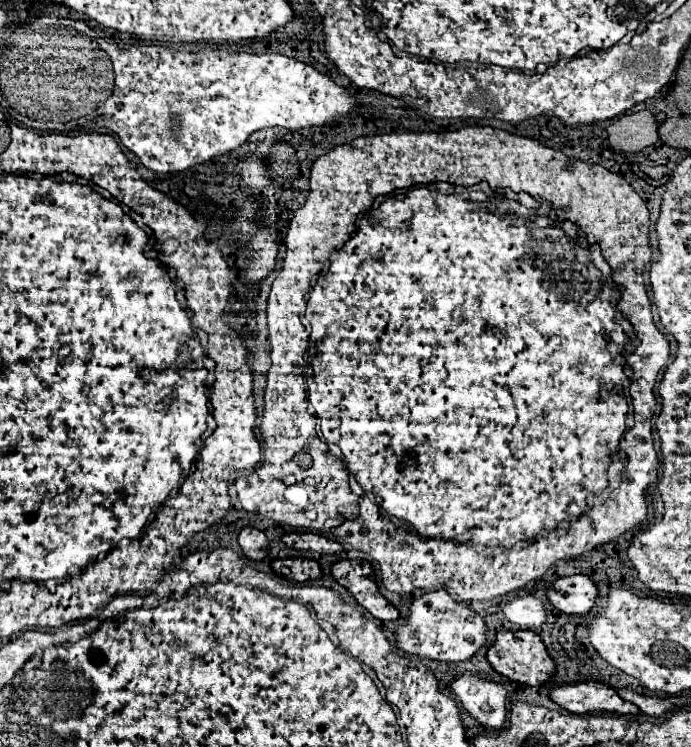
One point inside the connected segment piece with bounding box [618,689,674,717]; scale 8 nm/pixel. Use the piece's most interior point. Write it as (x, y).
(653, 706)

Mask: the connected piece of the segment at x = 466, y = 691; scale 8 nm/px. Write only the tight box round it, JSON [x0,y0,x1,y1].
[450,677,508,731]

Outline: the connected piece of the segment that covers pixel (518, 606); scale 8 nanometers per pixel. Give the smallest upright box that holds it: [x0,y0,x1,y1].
[504,595,548,631]

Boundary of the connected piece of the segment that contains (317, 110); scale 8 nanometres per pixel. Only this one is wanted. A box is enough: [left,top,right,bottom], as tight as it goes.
[84,39,358,173]

